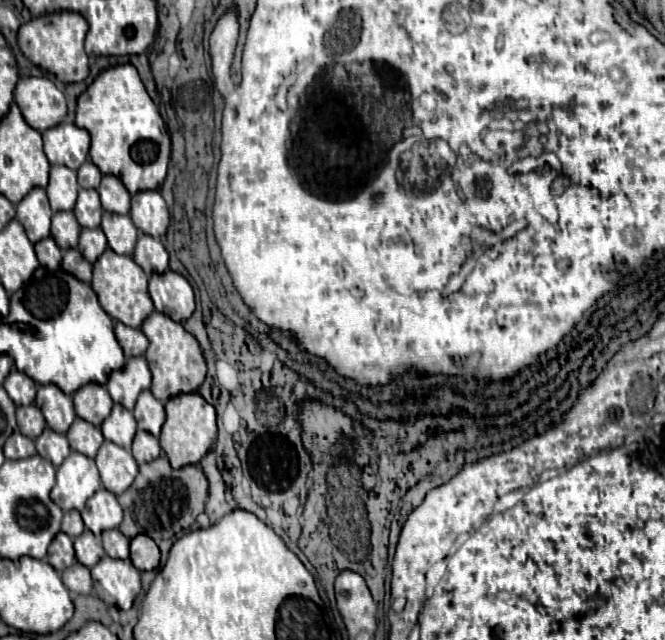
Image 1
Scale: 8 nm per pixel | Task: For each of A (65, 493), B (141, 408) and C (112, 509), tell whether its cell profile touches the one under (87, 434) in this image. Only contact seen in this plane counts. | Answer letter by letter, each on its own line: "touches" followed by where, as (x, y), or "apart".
A: touches (82, 454)
B: apart
C: apart

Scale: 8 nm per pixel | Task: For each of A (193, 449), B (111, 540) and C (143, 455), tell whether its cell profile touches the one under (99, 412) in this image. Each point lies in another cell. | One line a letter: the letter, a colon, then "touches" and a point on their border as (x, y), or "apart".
A: apart
B: apart
C: apart

